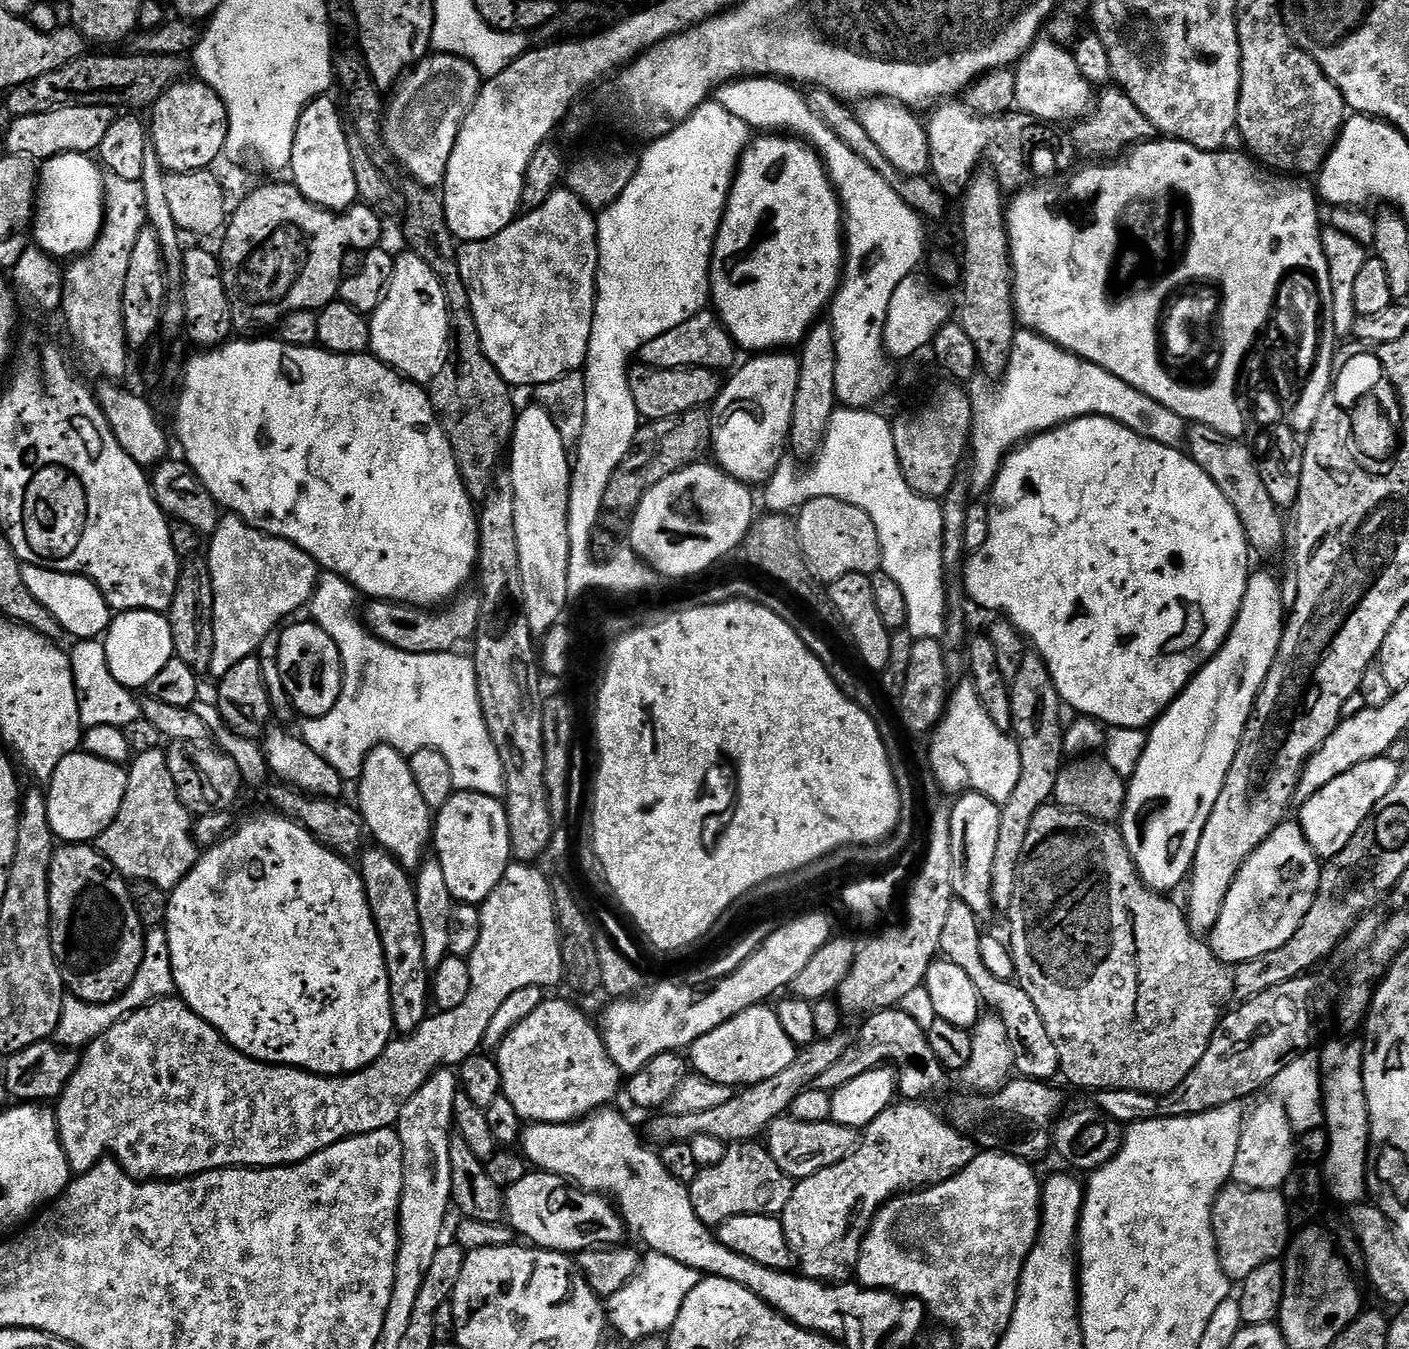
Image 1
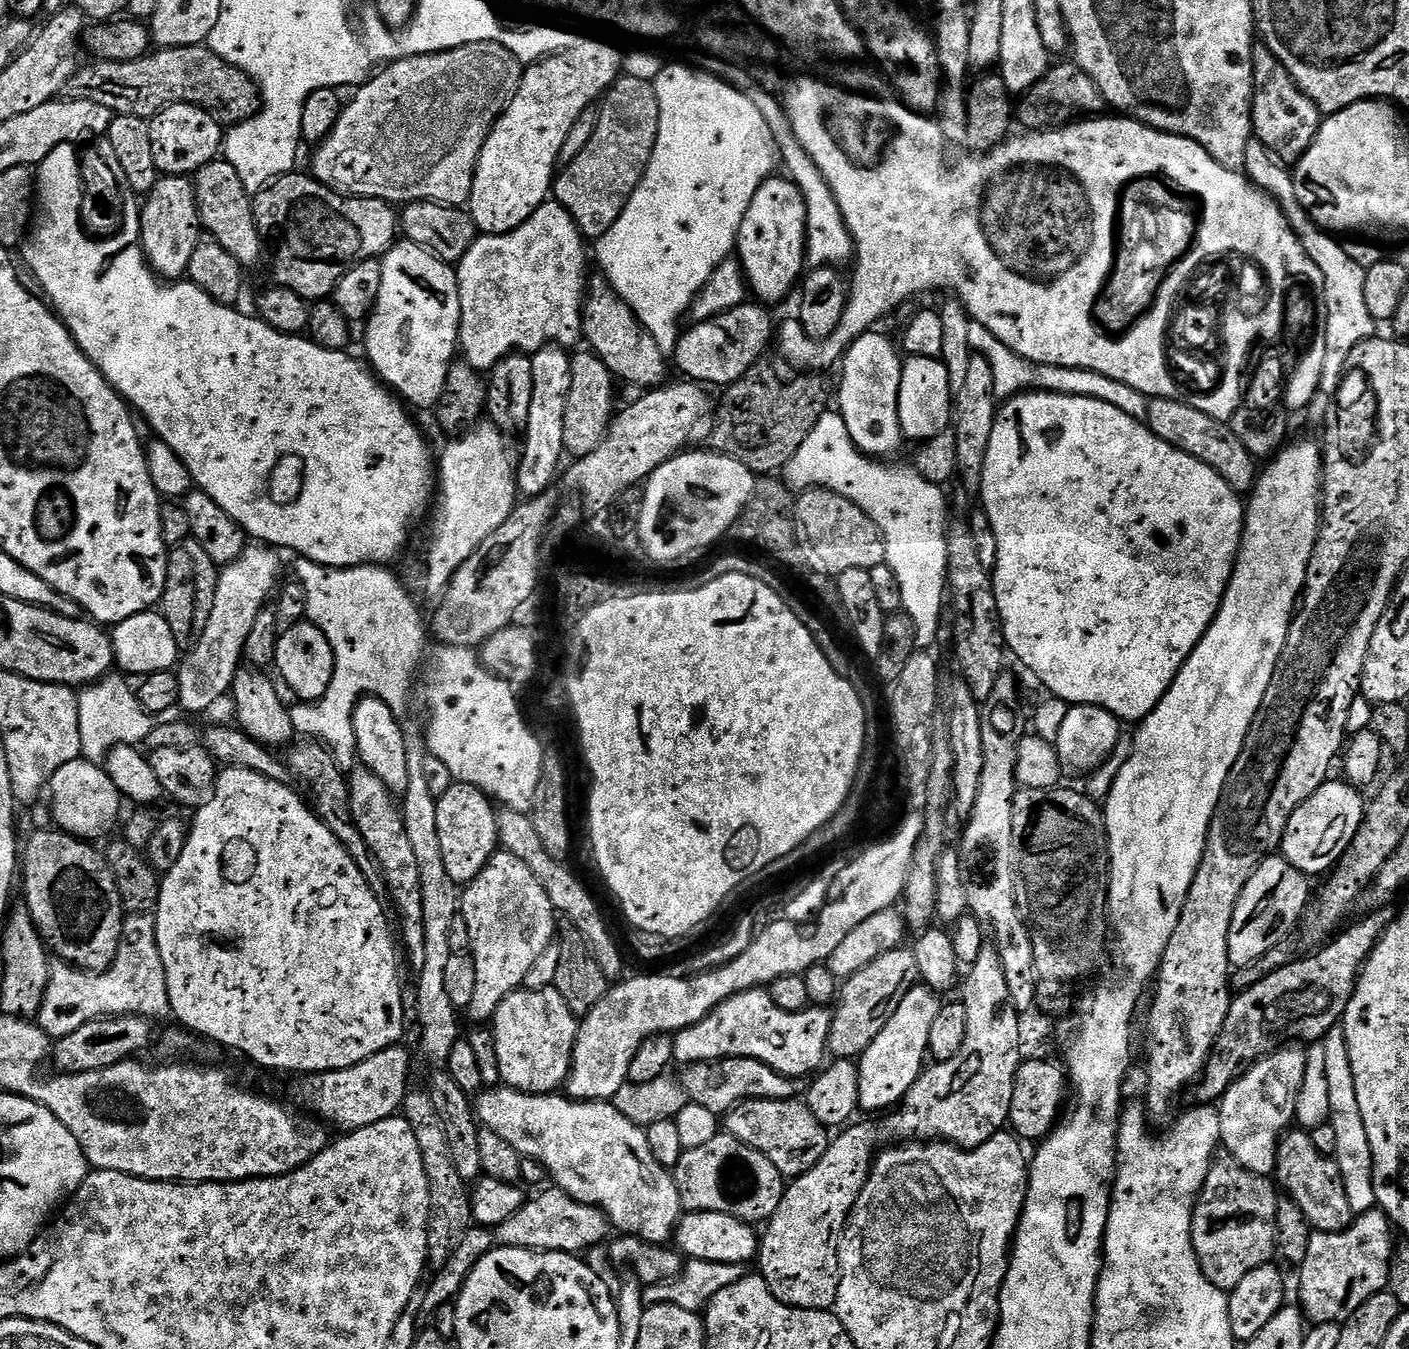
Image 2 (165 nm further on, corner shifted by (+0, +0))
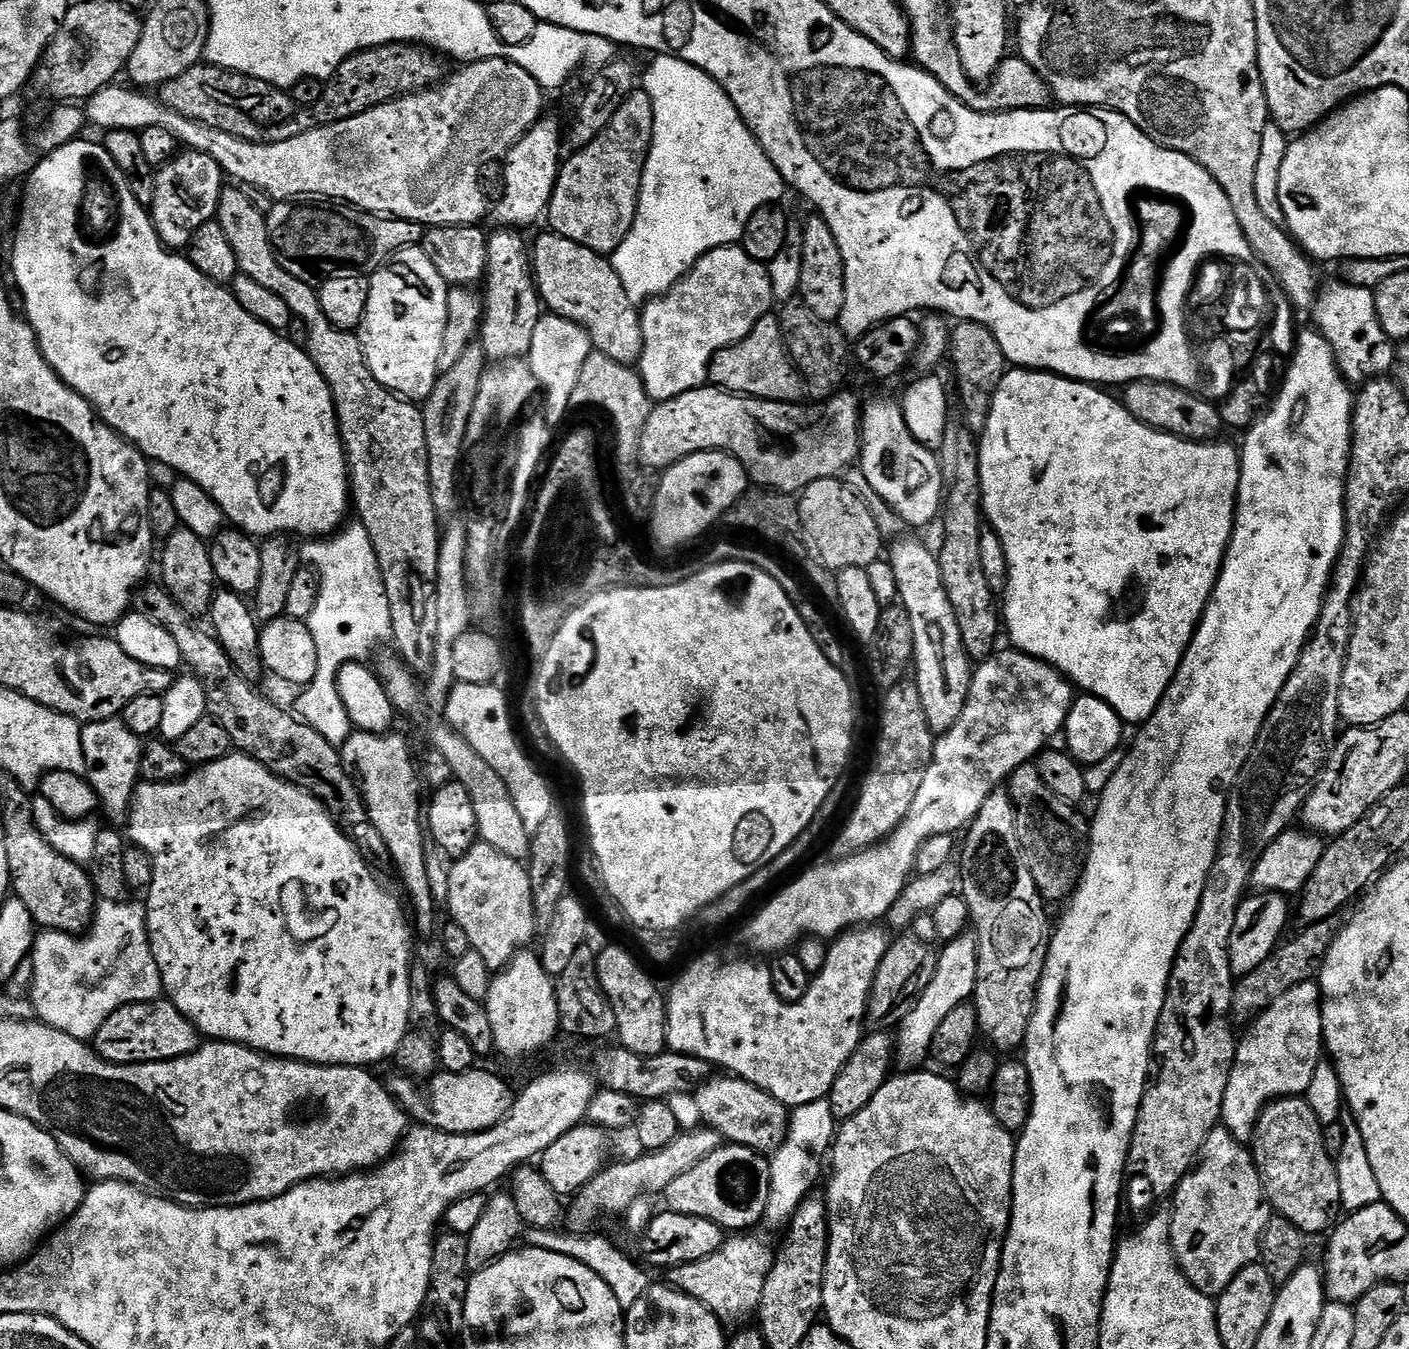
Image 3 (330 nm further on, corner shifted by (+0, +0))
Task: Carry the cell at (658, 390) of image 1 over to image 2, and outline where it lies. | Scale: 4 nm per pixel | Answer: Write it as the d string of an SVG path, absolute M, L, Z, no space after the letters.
M603 278L594 280L587 285L582 313L582 336L586 344L588 340L587 347L602 361L608 373L619 383L621 380L624 384L633 384L634 387L640 388L636 390L653 390L661 387L669 379L669 377L667 378L668 368L670 372L669 361L668 364L664 361L664 356L666 356L665 349L660 348L655 338L641 327L628 307L620 301L620 296L609 286L607 280Z

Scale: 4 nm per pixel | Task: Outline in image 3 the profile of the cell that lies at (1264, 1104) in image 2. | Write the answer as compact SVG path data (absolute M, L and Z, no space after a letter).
M1310 979L1294 986L1294 990L1286 990L1245 1032L1248 1033L1239 1037L1236 1046L1220 1119L1234 1138L1248 1142L1267 1104L1286 1096L1303 1097L1310 1078L1314 1078L1314 1066L1318 1066L1325 1051L1319 983Z

